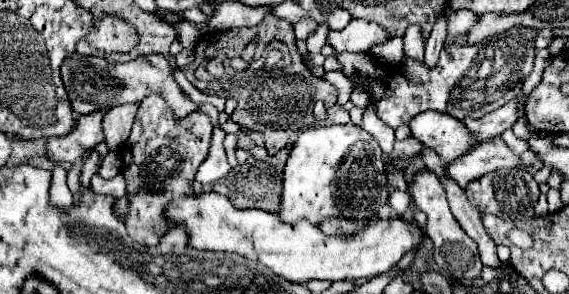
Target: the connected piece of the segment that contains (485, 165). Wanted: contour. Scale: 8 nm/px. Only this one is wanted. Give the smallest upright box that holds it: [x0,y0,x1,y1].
[448,135,544,187]

